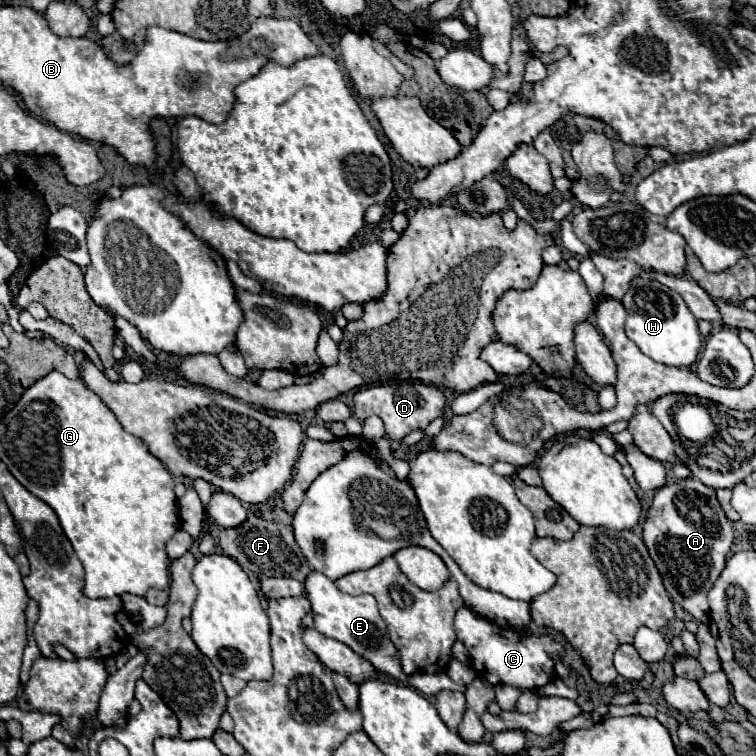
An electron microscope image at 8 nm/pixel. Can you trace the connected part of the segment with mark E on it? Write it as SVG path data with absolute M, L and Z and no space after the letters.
M312 571L306 581L306 597L312 605L312 613L314 613L314 629L318 629L322 635L332 637L344 645L348 645L356 655L360 655L362 659L366 659L374 669L390 675L392 679L406 683L408 675L402 671L400 665L400 657L398 657L398 649L394 647L394 643L390 641L388 635L388 627L384 623L384 619L378 613L378 605L376 599L372 595L346 595L342 591L338 591L338 587L334 585L332 579L328 579L326 575Z

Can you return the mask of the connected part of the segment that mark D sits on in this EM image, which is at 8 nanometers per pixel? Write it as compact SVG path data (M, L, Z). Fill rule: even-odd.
M402 383L402 385L378 385L378 387L366 387L360 389L353 396L353 414L364 421L372 415L378 415L384 421L386 437L392 441L402 441L408 433L414 429L426 429L436 417L444 413L446 407L446 395L442 389L426 383Z

